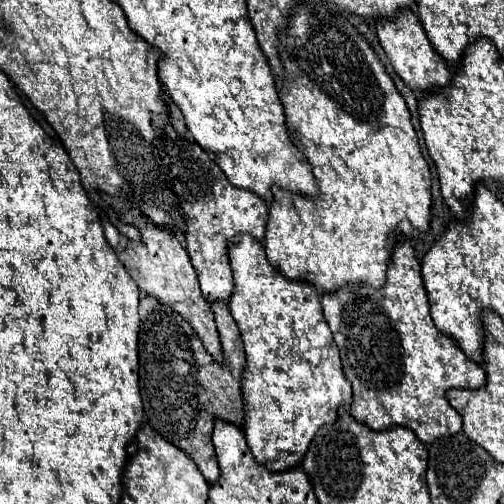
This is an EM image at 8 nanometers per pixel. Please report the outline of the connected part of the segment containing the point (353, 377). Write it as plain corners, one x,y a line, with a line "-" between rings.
410,238
396,244
382,288
344,286
340,292
322,294
322,308
340,350
344,376
352,384
350,414
358,422
372,430
406,426
424,444
462,430
462,418
448,404
446,392
450,388
482,388
486,372
460,350
452,336
434,326

